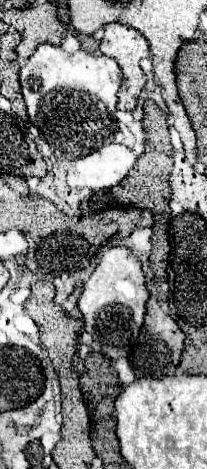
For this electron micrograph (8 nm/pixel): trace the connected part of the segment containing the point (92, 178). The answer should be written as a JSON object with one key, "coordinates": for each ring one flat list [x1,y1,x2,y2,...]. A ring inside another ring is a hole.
{"coordinates":[[108,144,108,146,102,146,100,150,92,152,86,158,76,160,70,166,70,170,68,170,68,184,72,188,82,186,82,188,90,188,90,190,106,190,106,188,112,188,112,186,120,184,126,178,128,170,136,164,136,160,138,160,138,156,128,146,124,146,124,144]]}

